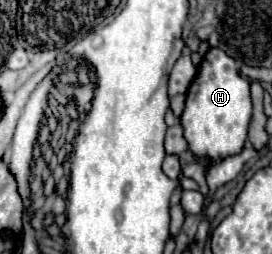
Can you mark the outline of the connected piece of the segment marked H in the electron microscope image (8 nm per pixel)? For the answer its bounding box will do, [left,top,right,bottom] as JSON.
[180,48,252,164]

